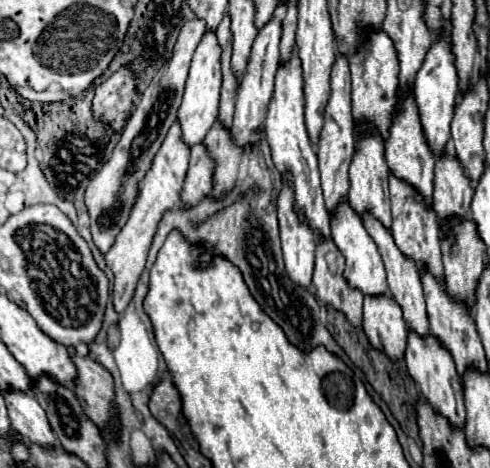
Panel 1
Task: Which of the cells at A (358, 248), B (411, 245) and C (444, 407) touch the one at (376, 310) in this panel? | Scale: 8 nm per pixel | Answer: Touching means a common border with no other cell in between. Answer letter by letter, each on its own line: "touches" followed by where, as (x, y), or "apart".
A: touches (376, 295)
B: apart
C: touches (406, 343)

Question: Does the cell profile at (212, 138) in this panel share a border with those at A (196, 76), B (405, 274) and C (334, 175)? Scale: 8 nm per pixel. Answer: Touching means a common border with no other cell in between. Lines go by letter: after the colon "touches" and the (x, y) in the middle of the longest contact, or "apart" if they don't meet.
A: touches (208, 130)
B: apart
C: apart

